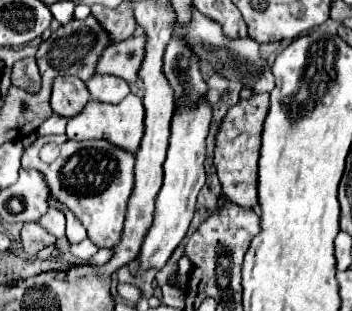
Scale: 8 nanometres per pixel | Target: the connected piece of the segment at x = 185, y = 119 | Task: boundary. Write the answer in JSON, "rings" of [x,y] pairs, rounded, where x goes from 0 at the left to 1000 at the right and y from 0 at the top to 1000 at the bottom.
{"rings":[[[565,338],[554,363],[509,363],[509,376],[491,376],[486,395],[486,441],[480,441],[480,486],[469,511],[469,582],[463,601],[440,640],[440,691],[435,717],[406,768],[401,807],[395,807],[395,871],[418,865],[457,865],[474,833],[486,826],[491,801],[514,781],[514,768],[531,749],[531,730],[548,704],[554,678],[554,640],[565,608],[582,595],[582,441],[594,428],[605,350],[594,338]]]}

